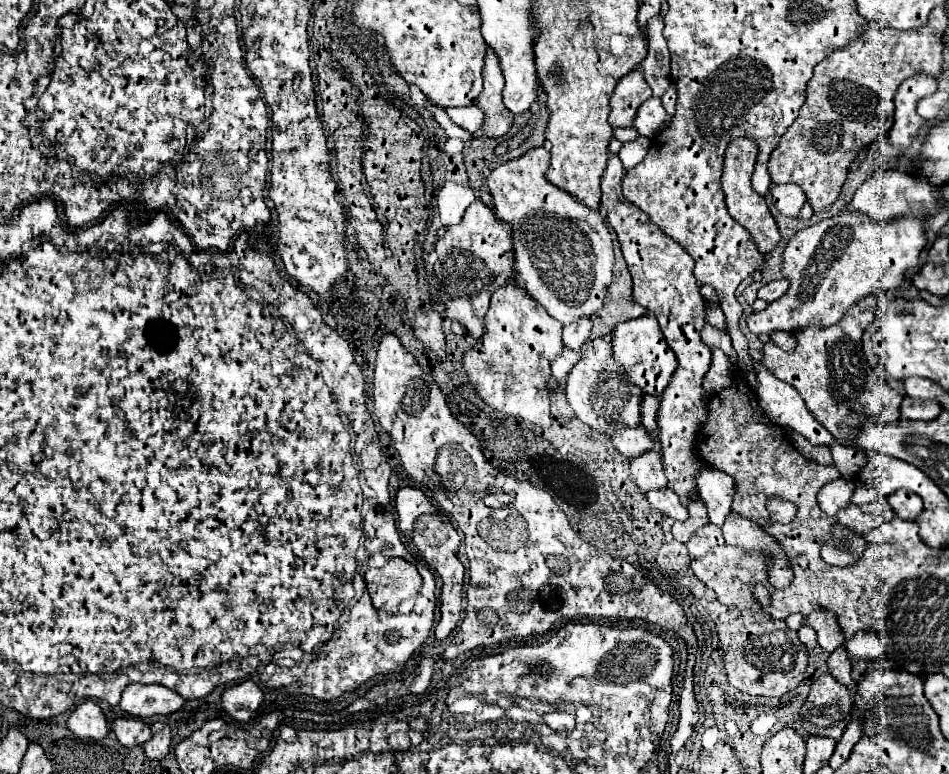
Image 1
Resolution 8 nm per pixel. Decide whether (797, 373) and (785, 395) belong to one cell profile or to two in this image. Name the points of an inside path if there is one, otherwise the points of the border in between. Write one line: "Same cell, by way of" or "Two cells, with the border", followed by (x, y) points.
Two cells, with the border (761, 362), (770, 373), (773, 373), (779, 380), (791, 385), (798, 391), (799, 396), (804, 400), (814, 419), (831, 433), (835, 442)

